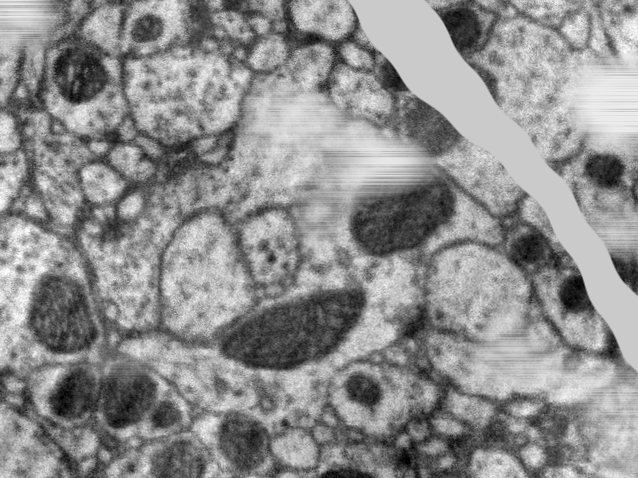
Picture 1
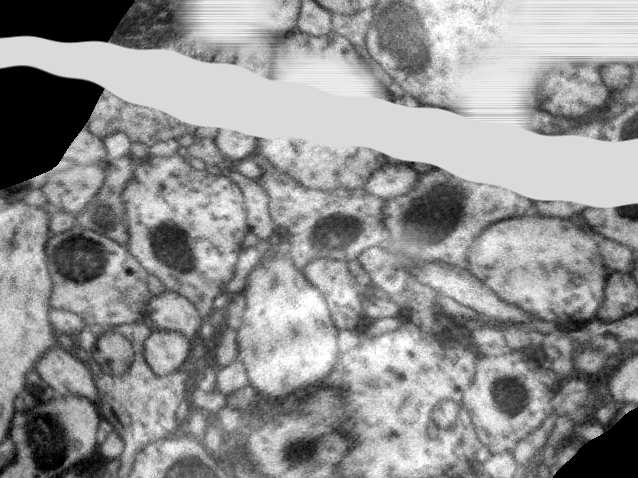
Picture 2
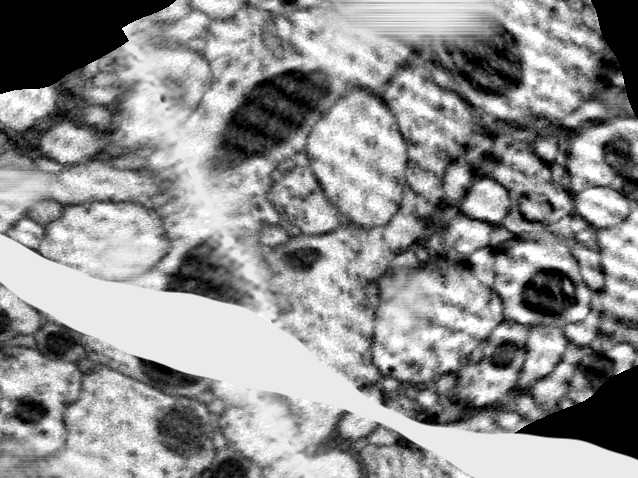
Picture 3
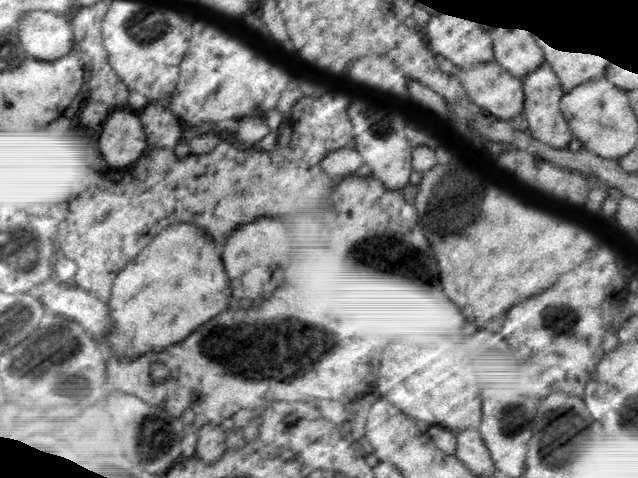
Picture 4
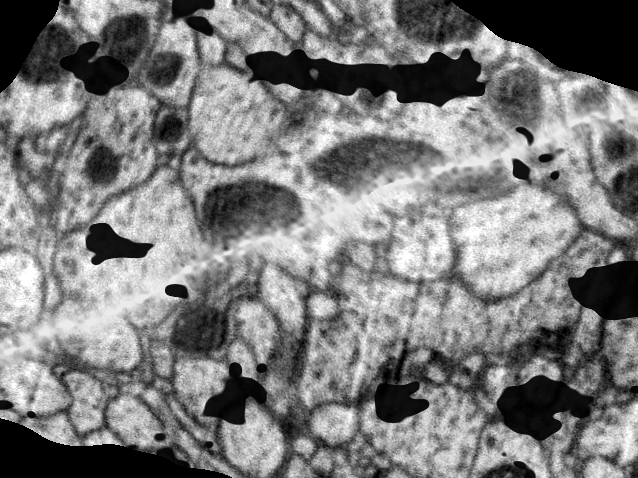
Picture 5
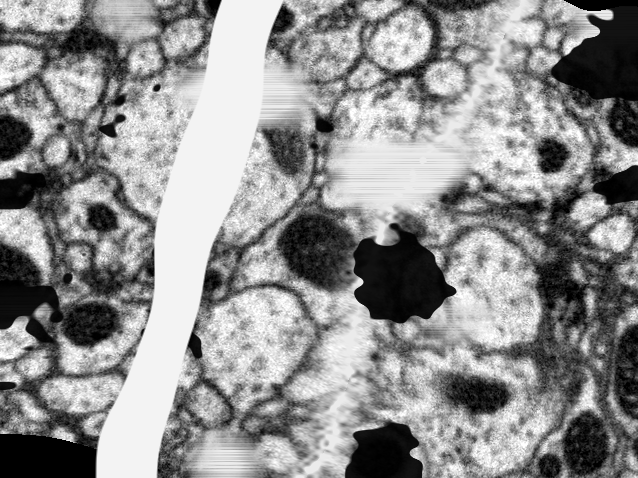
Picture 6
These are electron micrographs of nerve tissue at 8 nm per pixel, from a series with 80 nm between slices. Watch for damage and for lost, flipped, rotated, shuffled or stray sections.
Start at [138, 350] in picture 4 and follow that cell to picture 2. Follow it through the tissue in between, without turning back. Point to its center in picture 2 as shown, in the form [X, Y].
[287, 333]

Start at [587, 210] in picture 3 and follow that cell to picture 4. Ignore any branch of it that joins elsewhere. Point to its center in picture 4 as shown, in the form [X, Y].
[47, 38]

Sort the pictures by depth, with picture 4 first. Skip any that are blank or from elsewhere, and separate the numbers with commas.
4, 5, 1, 3, 6, 2

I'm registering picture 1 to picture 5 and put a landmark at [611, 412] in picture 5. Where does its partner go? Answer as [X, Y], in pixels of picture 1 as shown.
[21, 190]

